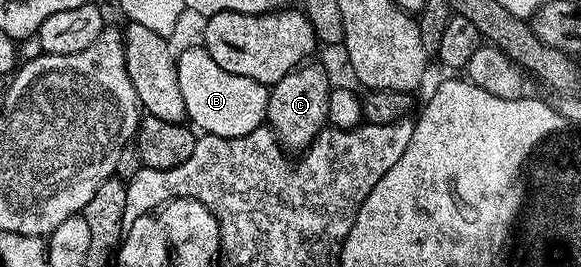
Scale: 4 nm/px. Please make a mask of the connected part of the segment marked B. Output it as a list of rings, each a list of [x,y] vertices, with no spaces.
[[[203,45],[187,48],[182,55],[176,56],[175,62],[185,114],[198,132],[234,139],[251,133],[265,123],[265,109],[269,100],[269,87],[266,84],[251,77],[239,77],[239,73],[227,73],[227,69],[215,65],[211,53],[207,53]]]

